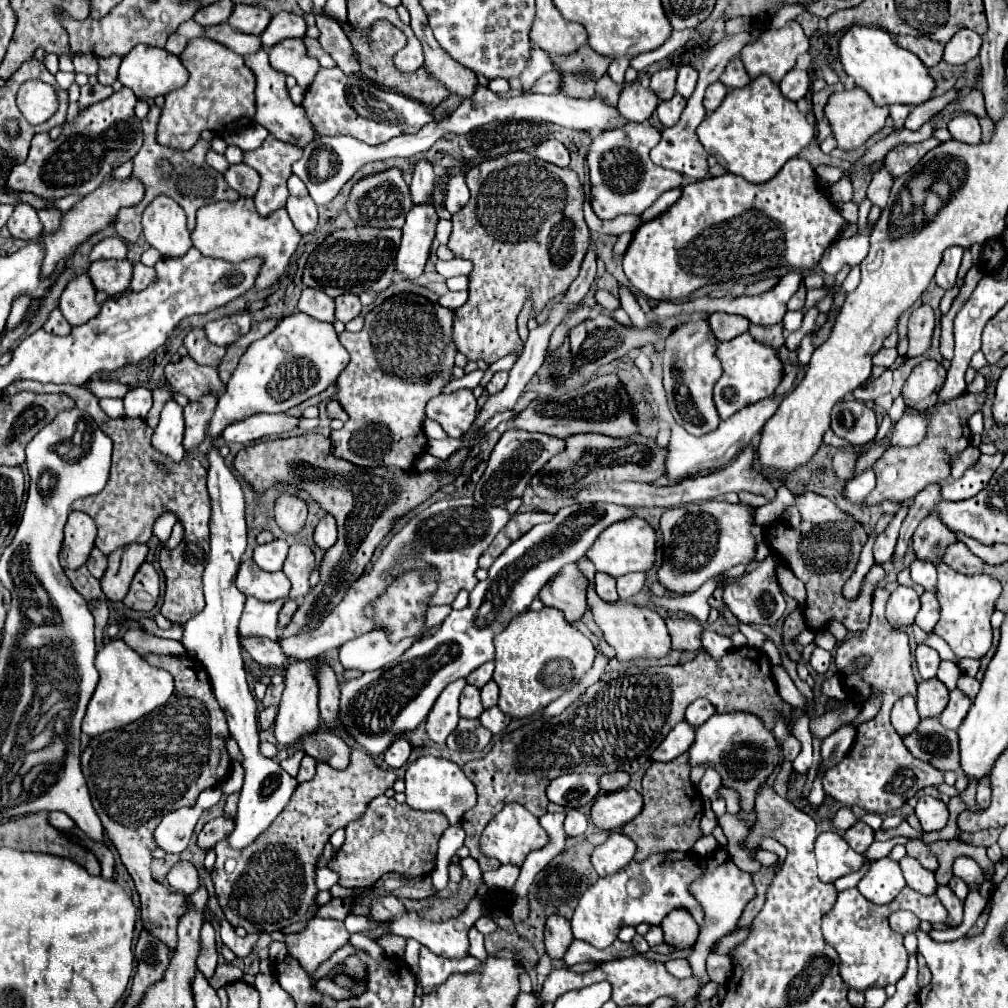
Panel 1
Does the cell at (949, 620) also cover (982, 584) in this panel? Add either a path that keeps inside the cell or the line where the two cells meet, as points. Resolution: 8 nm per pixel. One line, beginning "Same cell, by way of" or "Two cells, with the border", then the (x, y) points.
Same cell, by way of (964, 599)

